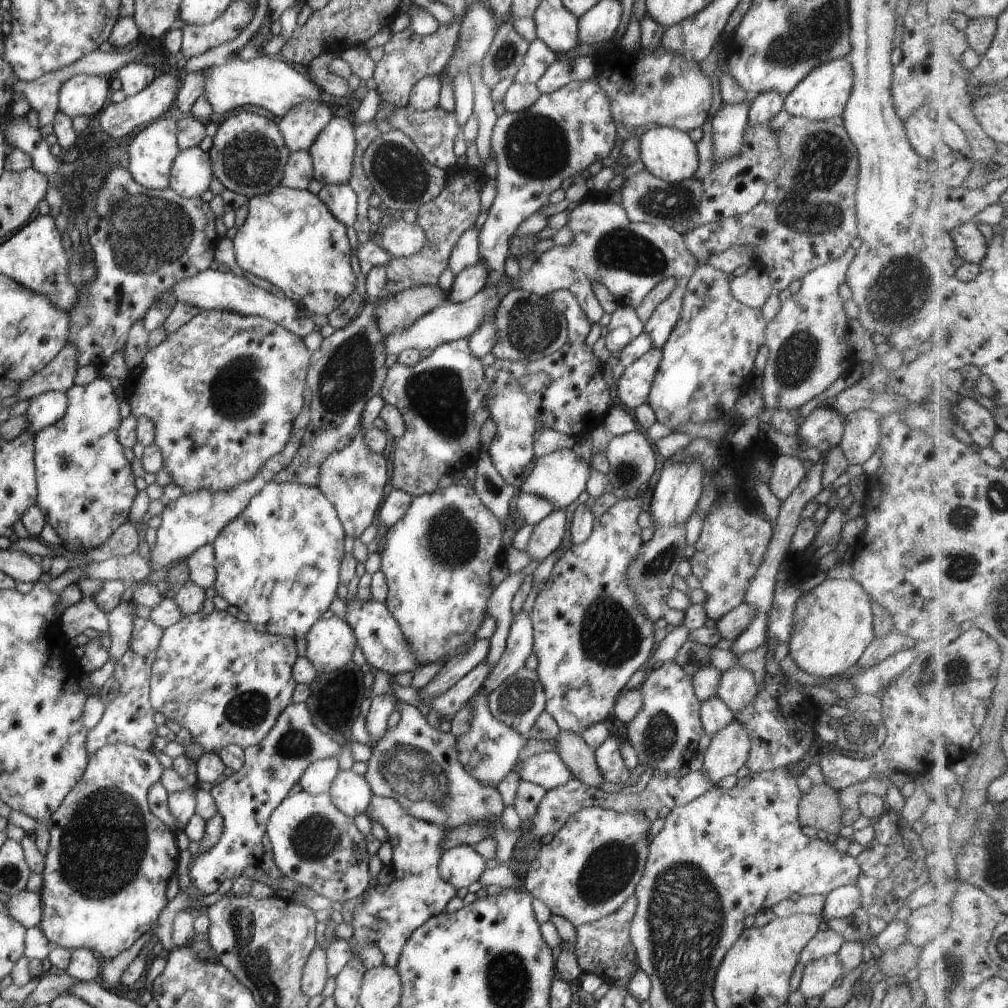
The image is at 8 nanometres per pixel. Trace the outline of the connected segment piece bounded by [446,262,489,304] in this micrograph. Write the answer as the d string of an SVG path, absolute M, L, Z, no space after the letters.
M478 262L476 266L464 268L460 274L455 275L455 280L446 296L452 304L460 304L470 300L477 292L480 292L488 283L486 264Z

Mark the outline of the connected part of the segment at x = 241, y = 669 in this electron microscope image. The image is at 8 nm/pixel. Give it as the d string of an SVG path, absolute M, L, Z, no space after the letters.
M226 610L184 615L174 626L165 628L164 636L160 638L150 677L150 704L167 720L174 720L188 730L194 743L207 752L216 753L230 744L245 749L264 739L278 716L292 703L292 693L297 685L292 666L296 660L296 639L260 632L250 621L240 621Z

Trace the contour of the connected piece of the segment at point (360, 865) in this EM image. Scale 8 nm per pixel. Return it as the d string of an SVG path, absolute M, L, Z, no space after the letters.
M303 790L287 796L272 811L267 822L267 834L280 872L313 889L317 895L344 903L361 897L368 889L371 876L368 838L356 827L352 817L334 806L329 793L313 795Z

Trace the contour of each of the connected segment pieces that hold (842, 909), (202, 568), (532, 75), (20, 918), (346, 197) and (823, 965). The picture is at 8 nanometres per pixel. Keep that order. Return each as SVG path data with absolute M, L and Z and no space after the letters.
M844 885L827 894L822 916L824 920L850 916L861 906L862 894L856 885Z
M213 543L197 548L188 558L186 566L190 570L190 578L196 586L207 589L214 586L216 580L216 562Z
M538 38L529 43L528 50L524 55L522 66L513 81L522 84L535 84L542 75L552 66L556 60L555 53L543 40Z
M22 890L3 905L10 916L27 929L38 925L38 922L42 920L42 901L40 900L40 894L36 894L36 892Z
M349 184L324 185L318 193L330 213L344 226L353 226L357 217L357 194Z
M838 953L822 956L822 958L811 960L805 966L797 990L802 992L804 999L821 997L844 973L845 970Z

